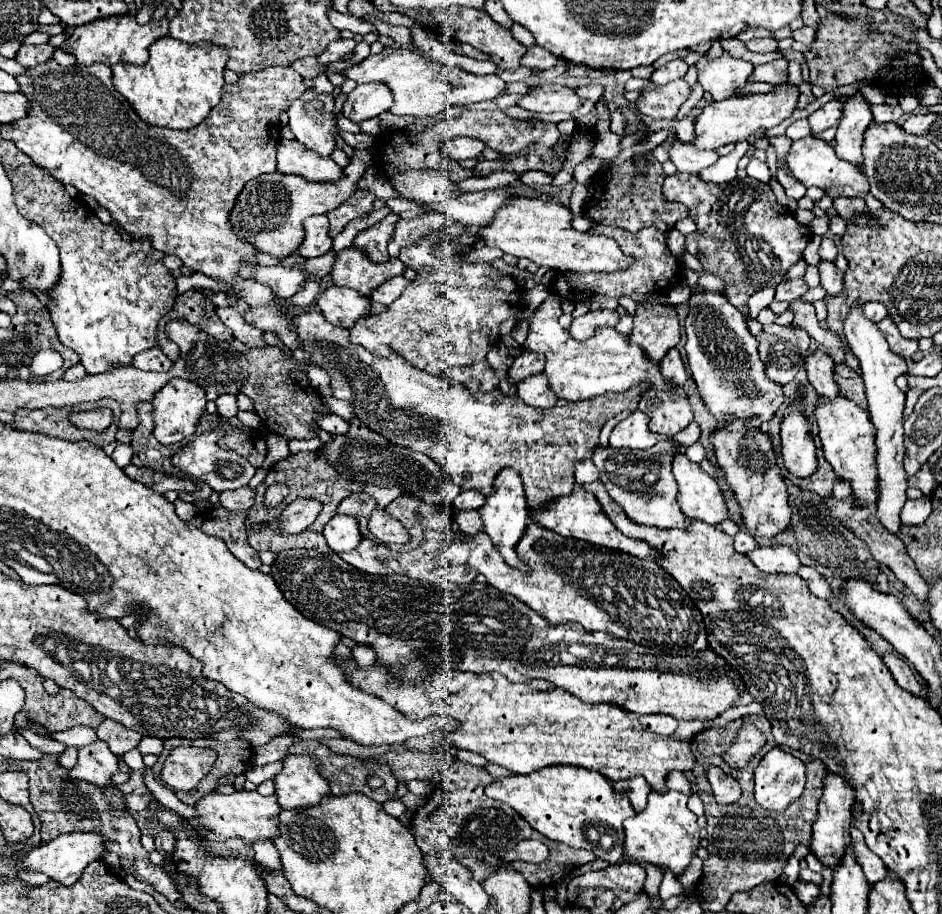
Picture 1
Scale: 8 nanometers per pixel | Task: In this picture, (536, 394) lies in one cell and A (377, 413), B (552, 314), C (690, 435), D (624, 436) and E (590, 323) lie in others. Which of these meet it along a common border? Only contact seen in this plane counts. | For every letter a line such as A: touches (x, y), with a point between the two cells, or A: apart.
A: touches (533, 406)
B: touches (550, 385)
C: apart
D: apart
E: apart

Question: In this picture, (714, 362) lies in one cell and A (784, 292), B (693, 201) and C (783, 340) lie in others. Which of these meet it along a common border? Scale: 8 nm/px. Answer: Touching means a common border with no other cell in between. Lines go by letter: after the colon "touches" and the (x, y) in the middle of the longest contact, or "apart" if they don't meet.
A: apart
B: touches (734, 305)
C: touches (759, 356)

